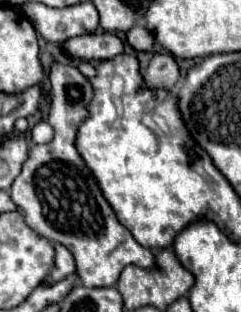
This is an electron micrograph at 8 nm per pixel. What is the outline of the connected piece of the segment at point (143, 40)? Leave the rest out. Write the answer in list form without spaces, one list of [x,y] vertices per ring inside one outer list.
[[[139,26],[139,28],[129,30],[127,42],[129,42],[135,50],[151,50],[151,46],[153,46],[153,34],[147,32],[143,26]]]

